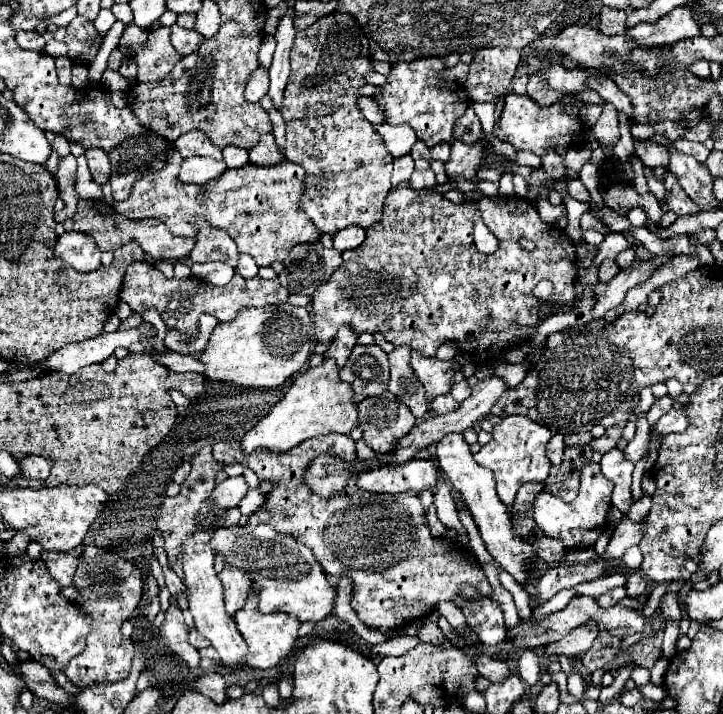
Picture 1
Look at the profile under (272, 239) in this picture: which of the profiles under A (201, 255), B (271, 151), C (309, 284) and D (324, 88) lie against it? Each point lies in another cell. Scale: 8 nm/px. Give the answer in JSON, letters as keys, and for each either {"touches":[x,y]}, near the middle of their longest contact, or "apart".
{"A":{"touches":[215,228]},"B":{"touches":[265,166]},"C":{"touches":[299,244]},"D":{"touches":[302,194]}}

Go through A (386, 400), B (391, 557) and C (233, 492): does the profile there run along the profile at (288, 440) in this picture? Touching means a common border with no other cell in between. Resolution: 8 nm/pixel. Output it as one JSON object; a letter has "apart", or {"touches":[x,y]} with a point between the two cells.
{"A":{"touches":[357,414]},"B":{"touches":[289,449]},"C":"apart"}

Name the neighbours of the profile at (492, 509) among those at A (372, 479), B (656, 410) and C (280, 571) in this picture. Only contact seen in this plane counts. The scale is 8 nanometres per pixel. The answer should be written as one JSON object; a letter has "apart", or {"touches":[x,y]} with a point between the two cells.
{"A":{"touches":[437,465]},"B":"apart","C":"apart"}

